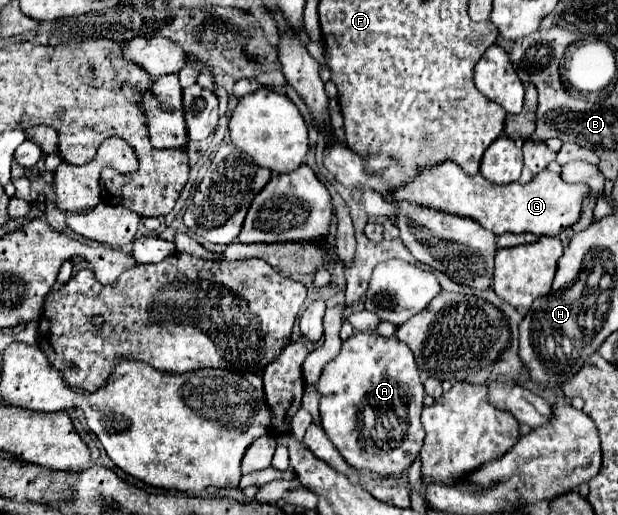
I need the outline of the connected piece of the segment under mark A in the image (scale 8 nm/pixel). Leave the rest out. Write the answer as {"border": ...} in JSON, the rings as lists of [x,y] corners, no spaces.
{"border":[[[354,332],[342,342],[340,354],[324,366],[316,390],[322,396],[322,428],[350,466],[376,472],[378,476],[402,476],[410,468],[424,442],[424,430],[420,424],[424,386],[410,348],[406,348],[404,342],[398,342],[394,336],[386,338],[380,334]]]}

